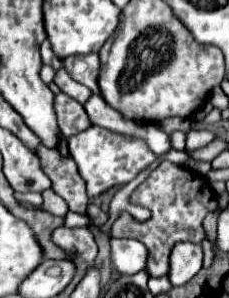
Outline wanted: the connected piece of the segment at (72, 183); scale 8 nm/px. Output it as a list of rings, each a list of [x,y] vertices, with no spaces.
[[[43,145],[37,148],[37,156],[43,172],[51,180],[51,190],[67,202],[71,212],[85,214],[89,198],[85,192],[85,182],[77,172],[77,164],[73,164],[71,158],[65,158],[58,151],[51,151]]]

